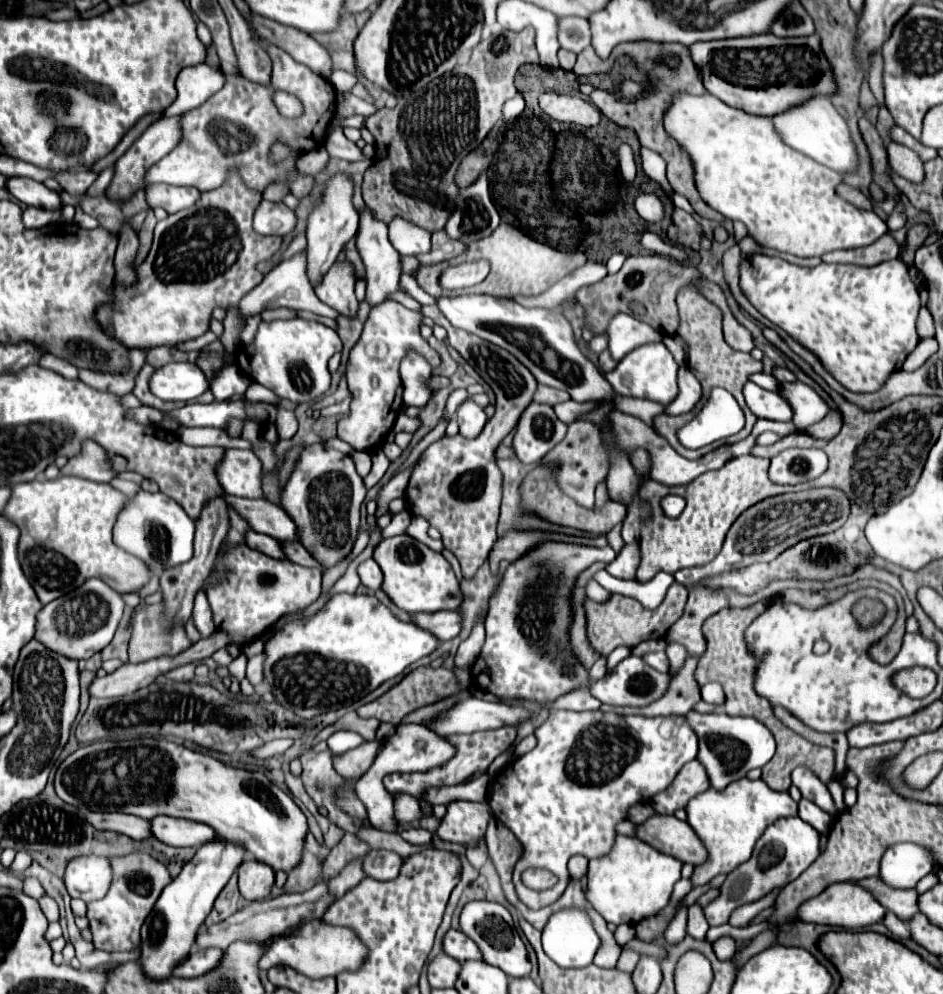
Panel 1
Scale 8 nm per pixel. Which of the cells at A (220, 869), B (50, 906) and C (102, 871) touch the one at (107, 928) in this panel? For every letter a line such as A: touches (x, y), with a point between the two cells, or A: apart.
A: touches (150, 913)
B: apart
C: touches (109, 884)

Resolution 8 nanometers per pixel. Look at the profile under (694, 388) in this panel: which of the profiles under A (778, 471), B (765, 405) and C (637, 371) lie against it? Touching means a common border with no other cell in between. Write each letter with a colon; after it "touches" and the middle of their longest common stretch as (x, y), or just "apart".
A: apart
B: apart
C: touches (672, 399)

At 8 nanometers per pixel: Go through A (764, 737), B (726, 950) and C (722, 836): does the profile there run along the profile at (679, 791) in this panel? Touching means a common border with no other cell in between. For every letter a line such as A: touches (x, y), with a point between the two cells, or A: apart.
A: touches (705, 771)
B: apart
C: touches (696, 795)

